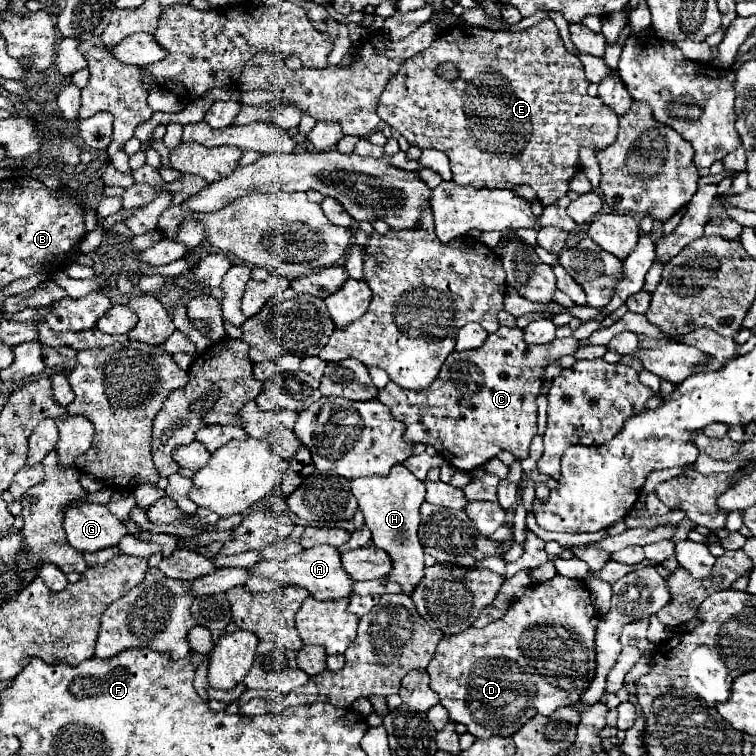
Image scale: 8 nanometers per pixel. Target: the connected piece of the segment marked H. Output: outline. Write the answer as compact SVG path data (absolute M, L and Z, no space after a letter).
M395 464L389 476L365 476L351 480L351 492L365 514L365 524L371 530L375 548L381 548L391 558L387 580L397 582L403 594L411 594L423 578L423 546L417 538L419 508L425 500L425 484L417 480L403 464Z

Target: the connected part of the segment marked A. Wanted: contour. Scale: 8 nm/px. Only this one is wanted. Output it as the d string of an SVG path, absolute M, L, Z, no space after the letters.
M313 546L309 550L303 550L301 554L289 556L287 560L259 560L249 568L249 578L245 580L247 592L271 592L285 586L303 586L311 592L317 600L337 600L343 596L351 596L353 580L341 566L341 558L337 548L333 546Z

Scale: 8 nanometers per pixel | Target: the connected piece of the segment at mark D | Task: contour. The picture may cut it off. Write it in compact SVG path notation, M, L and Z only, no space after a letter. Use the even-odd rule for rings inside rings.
M557 574L553 580L549 582L543 582L543 584L531 584L525 594L505 612L505 616L485 628L467 628L465 632L461 634L455 634L455 636L443 636L443 640L439 642L439 648L437 648L437 654L433 656L431 664L427 666L427 674L431 678L429 682L429 688L439 696L439 702L447 708L449 712L449 718L453 722L461 722L467 726L467 730L475 736L475 738L491 738L491 736L511 736L515 734L527 720L531 720L533 716L541 714L541 716L551 716L557 708L561 706L569 706L569 704L577 704L581 694L589 688L591 684L591 678L595 676L595 648L593 648L593 640L595 640L595 628L597 628L597 622L599 622L599 612L593 608L591 600L589 600L589 590L583 582L579 580L573 580L573 578L565 578L561 574ZM547 624L547 626L563 626L563 628L569 628L569 630L541 630L541 626ZM539 666L551 666L551 678L549 676L543 676L539 674Z

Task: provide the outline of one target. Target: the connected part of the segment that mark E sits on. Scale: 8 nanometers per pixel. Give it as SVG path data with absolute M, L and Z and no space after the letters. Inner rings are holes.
M545 18L541 22L537 22L535 26L527 28L527 30L521 30L521 32L491 32L491 30L485 30L485 28L471 28L471 26L455 26L449 34L443 34L439 36L427 50L419 52L417 56L405 60L405 64L401 64L397 76L389 82L387 90L381 94L379 98L379 106L377 106L377 114L379 118L389 124L391 128L395 128L411 146L419 146L421 150L425 148L435 148L435 150L441 150L443 154L447 154L449 158L449 164L451 164L451 172L453 172L453 182L459 184L459 186L473 186L473 188L517 188L521 184L527 184L531 186L541 204L543 206L549 206L553 204L557 198L561 198L563 194L569 192L569 180L573 178L573 174L579 170L579 150L583 146L599 152L603 148L607 148L609 144L613 144L613 140L617 138L617 128L619 128L619 122L617 122L617 114L605 106L599 98L591 98L587 94L587 86L589 82L585 80L585 74L583 74L583 64L579 62L579 58L571 58L569 52L565 50L561 38L559 38L559 32L557 32L557 26ZM441 62L455 62L461 70L461 76L453 82L447 82L447 80L441 80L437 74L435 74L435 68L441 64Z

